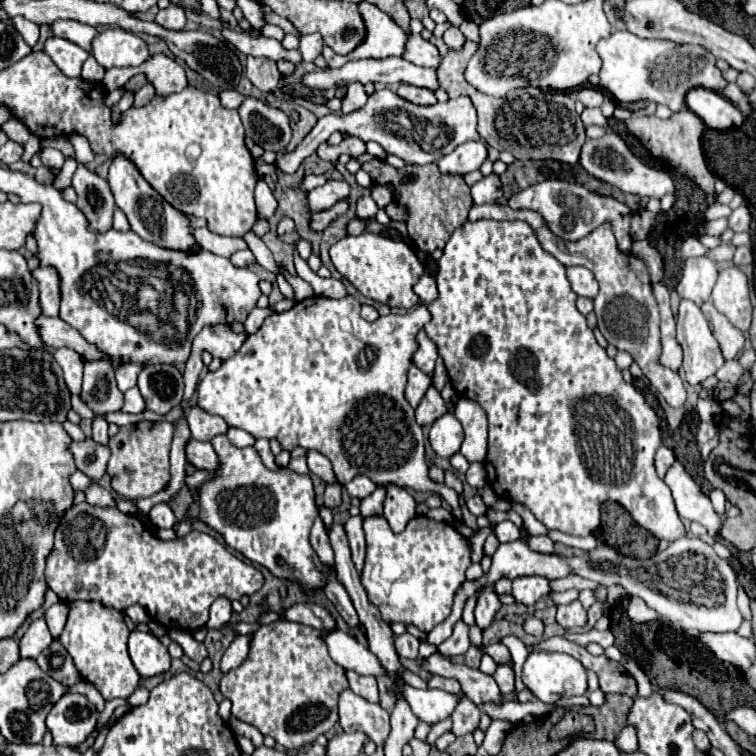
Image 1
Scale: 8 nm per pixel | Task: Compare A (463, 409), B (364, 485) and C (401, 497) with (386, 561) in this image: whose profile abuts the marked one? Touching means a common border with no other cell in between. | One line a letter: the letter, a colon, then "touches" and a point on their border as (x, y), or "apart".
A: apart
B: apart
C: touches (391, 528)

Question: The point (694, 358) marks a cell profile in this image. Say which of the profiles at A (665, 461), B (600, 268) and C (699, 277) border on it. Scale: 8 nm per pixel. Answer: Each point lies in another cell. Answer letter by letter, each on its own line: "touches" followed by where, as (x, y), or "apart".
A: apart
B: touches (682, 378)
C: touches (692, 301)

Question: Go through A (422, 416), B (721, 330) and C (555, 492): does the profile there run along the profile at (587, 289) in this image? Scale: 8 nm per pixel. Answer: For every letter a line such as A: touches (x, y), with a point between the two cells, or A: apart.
A: apart
B: apart
C: touches (569, 282)

